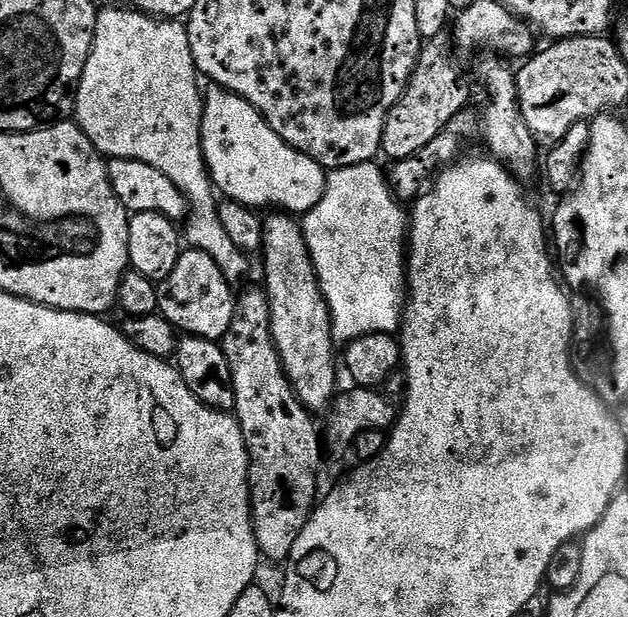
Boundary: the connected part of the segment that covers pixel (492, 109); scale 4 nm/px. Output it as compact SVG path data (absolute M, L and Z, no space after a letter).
M487 55L476 67L476 77L484 87L488 101L480 115L480 129L490 151L489 154L504 161L510 174L521 183L532 180L540 171L540 148L522 113L515 70L508 67L507 60L498 55Z

